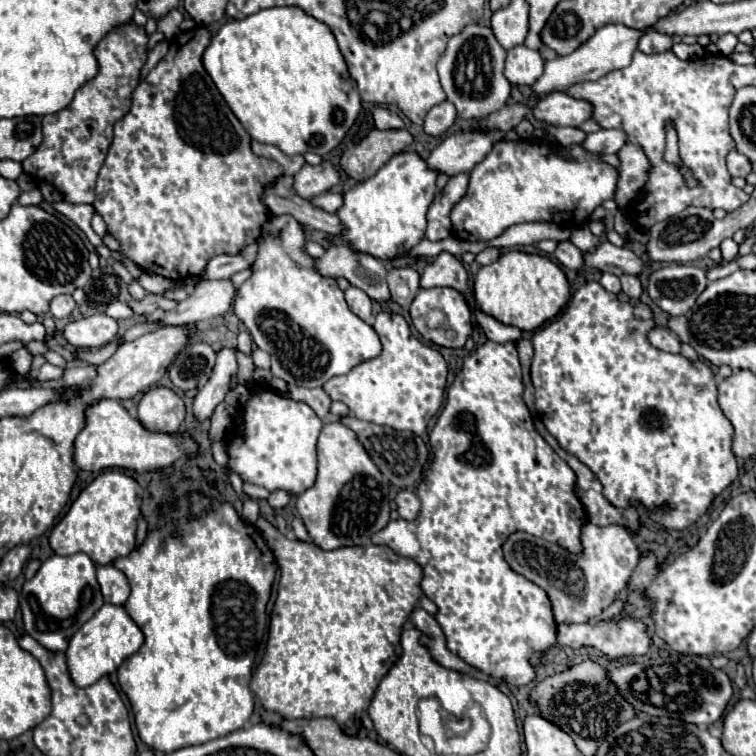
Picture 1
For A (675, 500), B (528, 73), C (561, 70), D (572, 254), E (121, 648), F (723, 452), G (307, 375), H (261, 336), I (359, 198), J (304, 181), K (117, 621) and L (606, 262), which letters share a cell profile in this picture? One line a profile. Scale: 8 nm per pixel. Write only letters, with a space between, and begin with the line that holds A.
A F
B
C
D
E K
G H
I
J
L

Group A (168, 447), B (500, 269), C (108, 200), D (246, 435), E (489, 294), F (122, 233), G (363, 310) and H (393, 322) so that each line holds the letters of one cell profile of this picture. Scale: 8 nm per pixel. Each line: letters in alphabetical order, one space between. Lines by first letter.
A
B E
C F
D
G
H

